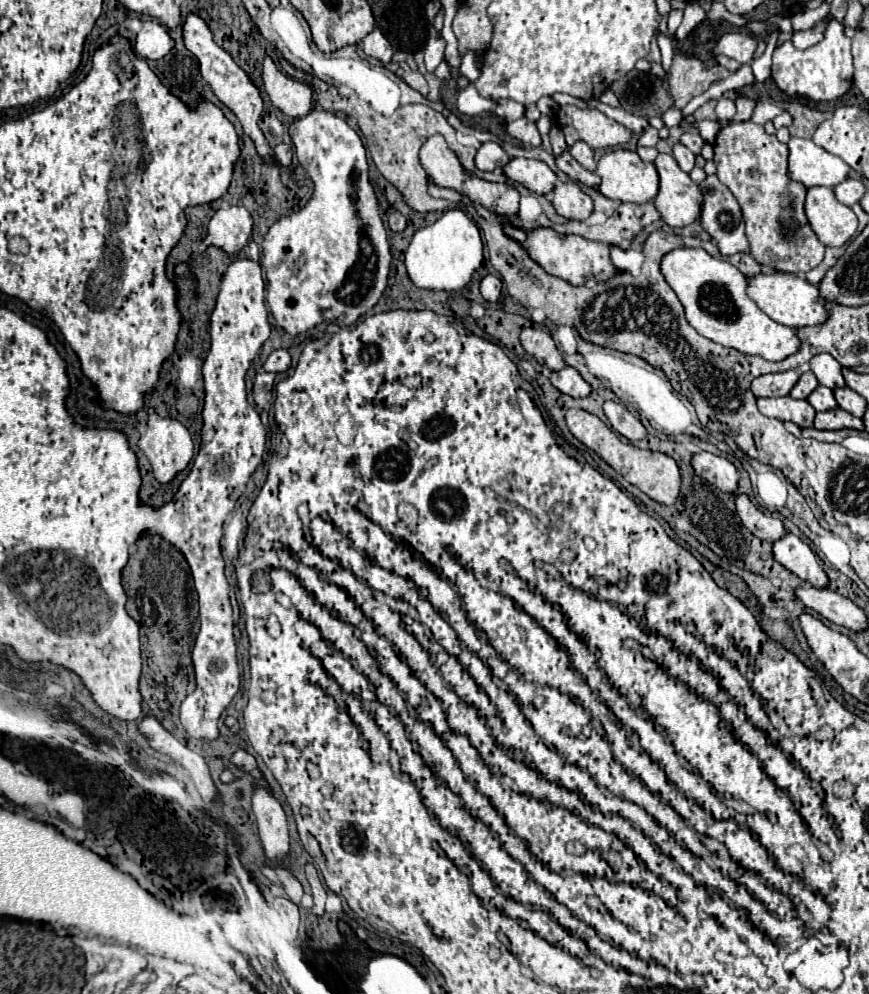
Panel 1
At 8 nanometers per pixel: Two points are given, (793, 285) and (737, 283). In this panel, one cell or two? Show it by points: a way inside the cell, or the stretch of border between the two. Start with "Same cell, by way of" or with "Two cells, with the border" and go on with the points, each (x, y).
Two cells, with the border (749, 279), (748, 296), (774, 322), (797, 329)

